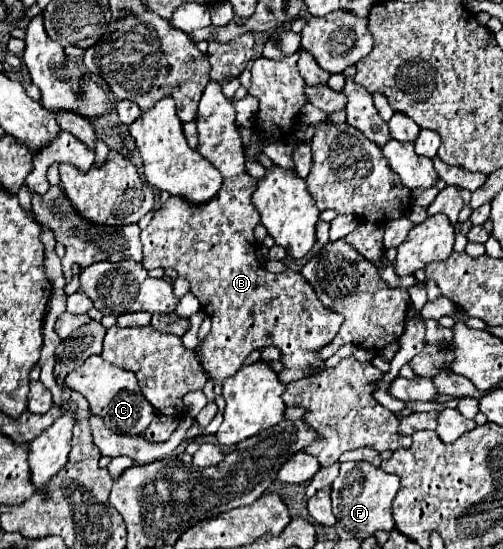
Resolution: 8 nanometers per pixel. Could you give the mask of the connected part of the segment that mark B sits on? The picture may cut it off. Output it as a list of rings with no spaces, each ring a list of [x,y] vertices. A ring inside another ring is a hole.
[[[209,82],[203,98],[199,102],[199,114],[197,114],[197,128],[199,128],[199,146],[197,150],[223,174],[223,186],[219,194],[201,206],[189,204],[187,200],[179,196],[171,196],[165,204],[161,204],[159,210],[155,210],[153,220],[149,226],[141,232],[143,242],[143,266],[145,270],[151,268],[175,268],[181,278],[187,278],[191,282],[191,294],[195,294],[201,302],[201,310],[211,318],[213,328],[209,336],[203,342],[201,350],[201,362],[205,372],[217,380],[223,382],[225,378],[233,376],[241,366],[243,360],[261,346],[275,346],[281,350],[281,362],[283,370],[279,372],[279,382],[289,384],[307,376],[313,376],[325,368],[325,360],[319,358],[319,348],[331,344],[335,334],[339,332],[343,324],[343,316],[327,310],[321,300],[317,298],[311,284],[293,270],[285,270],[281,274],[273,274],[265,270],[263,262],[257,260],[257,248],[259,244],[253,238],[253,230],[259,224],[261,216],[257,208],[251,204],[251,196],[255,192],[255,178],[247,174],[245,168],[245,146],[241,140],[241,134],[235,124],[235,110],[229,98],[223,96],[221,84]]]

